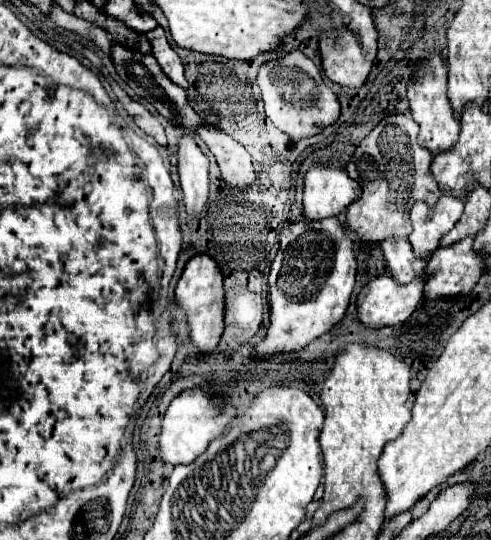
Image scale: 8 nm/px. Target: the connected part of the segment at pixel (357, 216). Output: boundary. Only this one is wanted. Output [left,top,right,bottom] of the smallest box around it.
[345,113,439,251]

